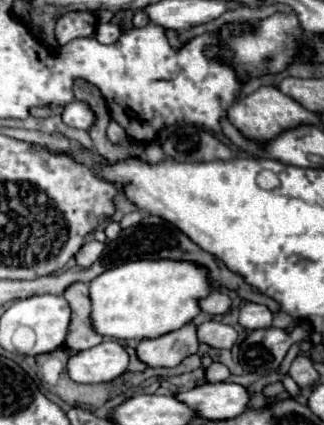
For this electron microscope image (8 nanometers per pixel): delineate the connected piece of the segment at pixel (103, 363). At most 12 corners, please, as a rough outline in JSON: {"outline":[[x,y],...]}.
{"outline":[[117,341],[71,355],[77,383],[119,377],[129,363]]}

